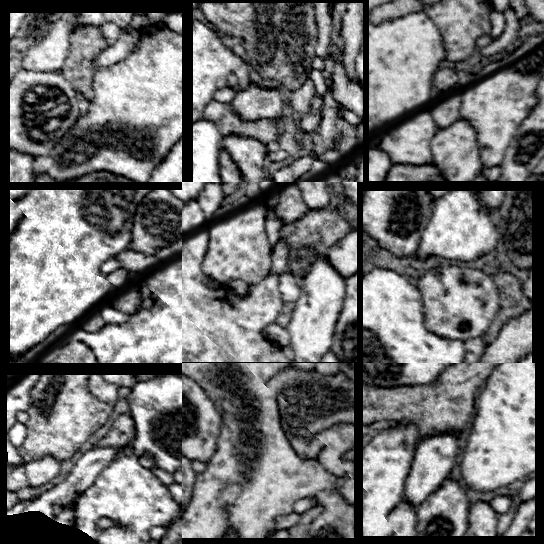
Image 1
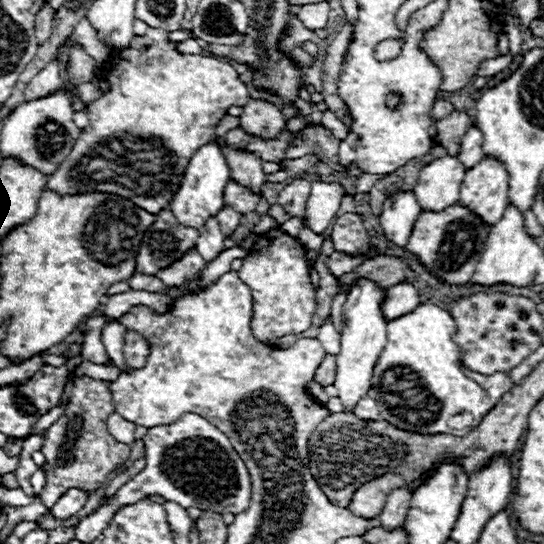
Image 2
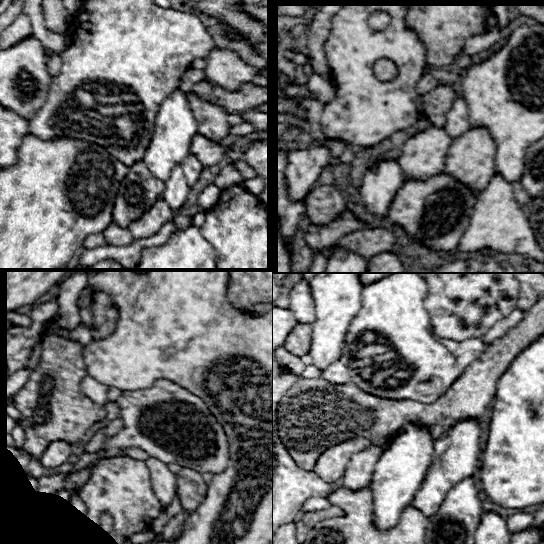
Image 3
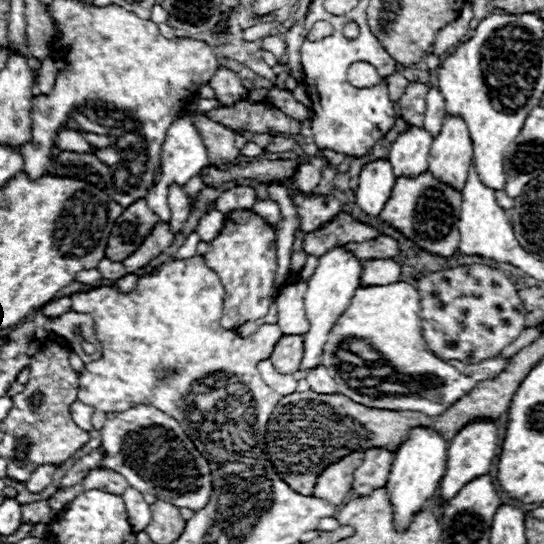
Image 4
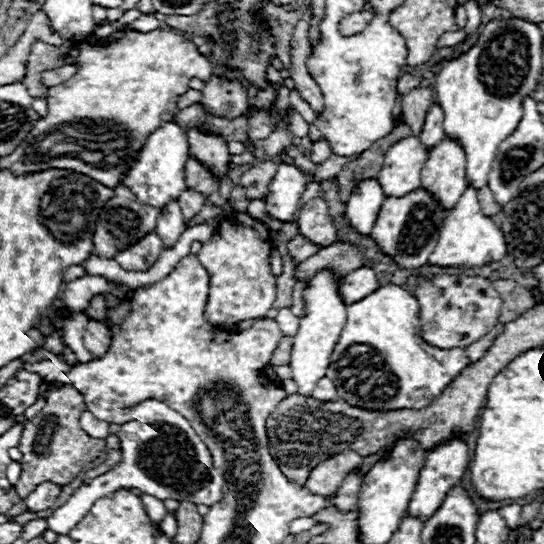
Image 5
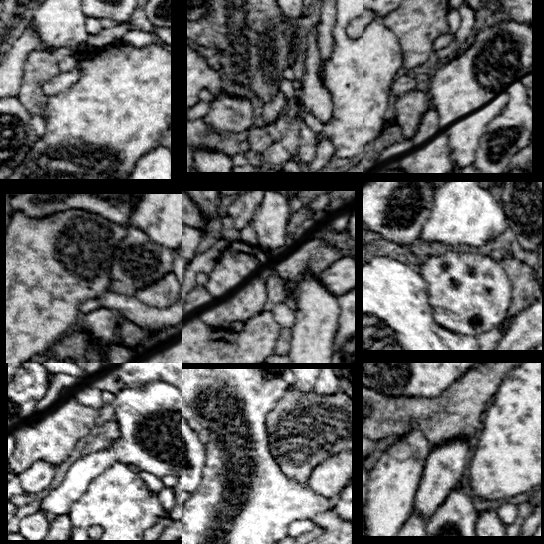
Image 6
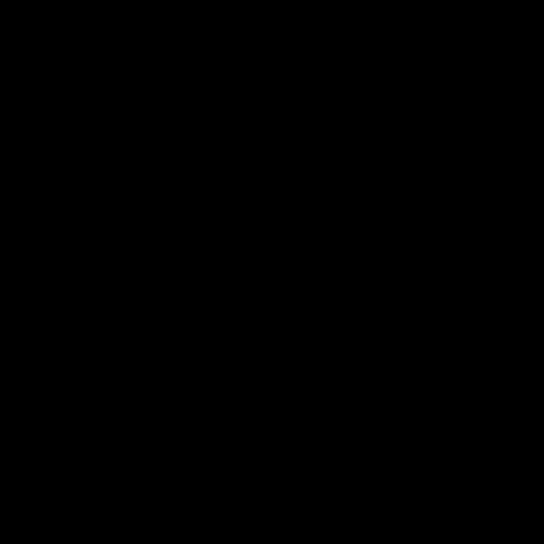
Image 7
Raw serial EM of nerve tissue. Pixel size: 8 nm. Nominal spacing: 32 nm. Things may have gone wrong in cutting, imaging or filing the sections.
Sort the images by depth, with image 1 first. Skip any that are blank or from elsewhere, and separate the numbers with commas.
1, 6, 5, 2, 3, 4

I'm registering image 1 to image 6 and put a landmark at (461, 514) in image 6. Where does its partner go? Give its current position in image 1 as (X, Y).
(454, 501)

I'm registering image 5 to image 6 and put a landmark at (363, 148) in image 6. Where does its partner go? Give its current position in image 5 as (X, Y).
(375, 144)

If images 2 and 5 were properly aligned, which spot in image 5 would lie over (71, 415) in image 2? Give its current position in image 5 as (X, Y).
(45, 415)

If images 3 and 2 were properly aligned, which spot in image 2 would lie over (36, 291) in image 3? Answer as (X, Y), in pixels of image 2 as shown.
(59, 331)

